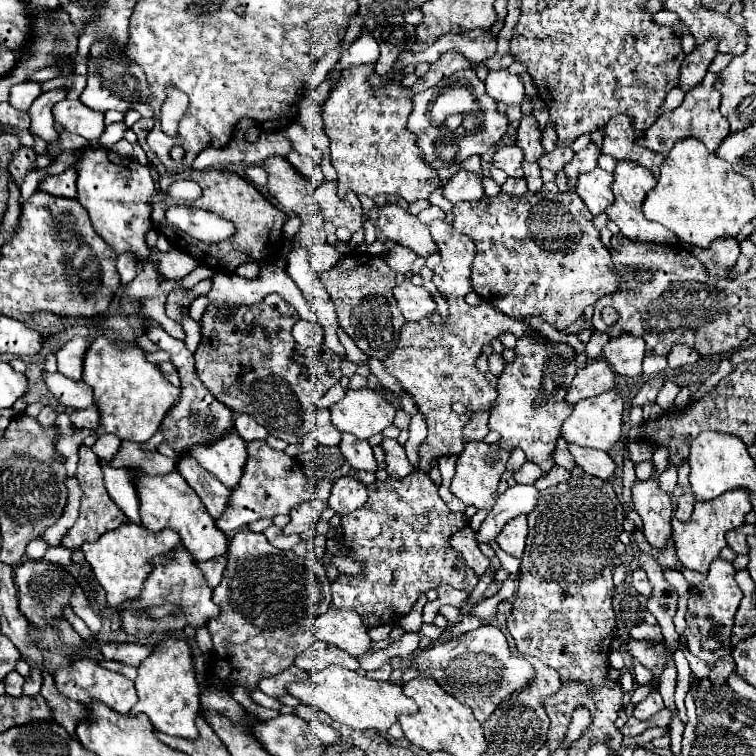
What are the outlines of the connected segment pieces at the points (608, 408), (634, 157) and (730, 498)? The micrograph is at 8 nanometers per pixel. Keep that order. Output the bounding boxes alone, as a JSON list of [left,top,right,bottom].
[[562,391,624,451],[602,115,664,179],[674,489,752,573]]

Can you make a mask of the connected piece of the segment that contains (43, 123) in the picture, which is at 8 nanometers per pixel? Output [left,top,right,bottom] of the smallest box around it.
[28,89,66,143]

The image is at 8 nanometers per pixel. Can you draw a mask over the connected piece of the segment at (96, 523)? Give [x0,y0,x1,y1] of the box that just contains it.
[62,445,128,583]

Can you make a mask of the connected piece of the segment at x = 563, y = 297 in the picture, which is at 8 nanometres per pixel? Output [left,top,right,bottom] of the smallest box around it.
[454,189,652,331]

